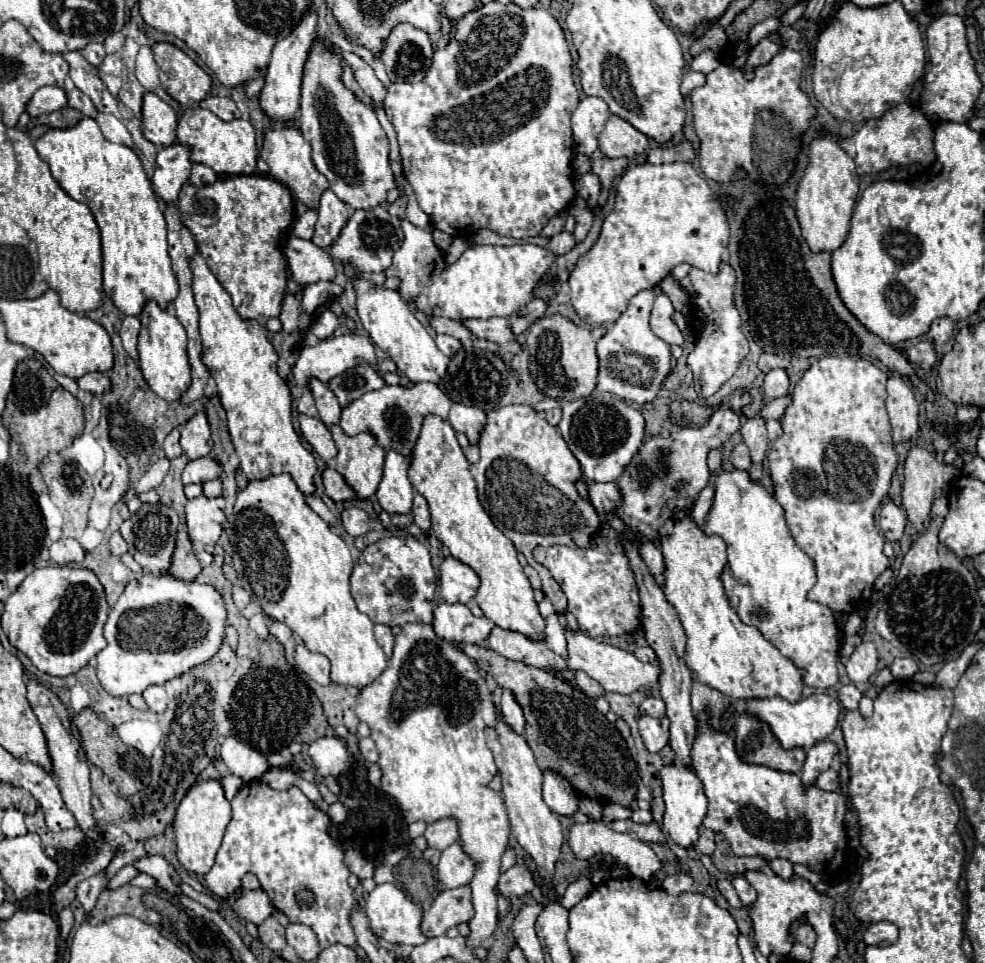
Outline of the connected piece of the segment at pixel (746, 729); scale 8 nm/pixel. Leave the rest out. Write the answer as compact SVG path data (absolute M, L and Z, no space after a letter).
M739 715L735 723L735 749L743 763L765 765L785 773L799 773L805 761L803 749L781 749L769 727L749 715Z

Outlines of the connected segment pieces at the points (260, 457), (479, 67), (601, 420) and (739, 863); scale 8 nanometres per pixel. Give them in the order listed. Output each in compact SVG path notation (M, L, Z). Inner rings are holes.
M197 251L189 259L193 273L195 305L201 313L199 331L203 341L203 363L217 383L221 405L227 413L227 427L233 447L241 461L241 471L247 481L263 481L271 475L289 473L301 493L315 493L315 457L301 445L291 423L291 395L285 381L277 375L277 353L265 335L265 327L257 321L247 321L237 315L229 293L209 271L203 255ZM257 427L263 437L259 445L251 445L241 437L243 429Z
M491 1L491 3L471 11L461 21L457 21L451 43L445 49L435 51L433 63L431 63L425 79L415 85L393 83L387 89L387 97L383 103L385 103L389 121L393 125L393 129L397 131L403 173L405 173L409 185L413 187L419 207L429 215L435 229L439 229L451 237L461 237L461 239L469 239L479 229L489 229L489 231L495 231L505 237L527 239L527 237L539 235L551 217L565 211L573 203L575 191L573 191L571 161L575 155L575 147L573 147L573 133L571 133L569 119L571 119L571 113L577 109L579 93L573 83L571 53L569 53L563 29L559 27L559 23L553 19L553 15L547 9L521 9L515 3L501 5L499 1Z
M595 391L585 399L565 403L563 417L557 429L561 431L561 437L569 445L575 459L579 461L581 471L587 479L617 481L621 471L625 469L625 463L629 463L629 459L637 453L637 449L643 443L645 421L641 411L637 411L633 405L625 403L623 399ZM613 451L617 451L617 457L607 457Z
M723 833L715 835L717 839L717 849L713 853L713 863L719 871L723 871L725 875L743 875L749 869L759 869L761 867L761 859L757 857L737 857L733 855L729 841Z

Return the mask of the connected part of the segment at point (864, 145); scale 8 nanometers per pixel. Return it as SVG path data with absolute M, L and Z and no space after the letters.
M901 103L893 107L893 111L885 113L881 119L867 121L853 137L839 139L839 145L847 151L851 159L855 159L855 167L859 175L865 173L877 173L887 167L897 165L913 165L923 163L929 167L935 161L935 149L933 146L934 127L919 107L911 103Z

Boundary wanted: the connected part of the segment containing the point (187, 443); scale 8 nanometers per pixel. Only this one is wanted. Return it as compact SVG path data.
M203 411L195 413L183 427L181 427L181 447L189 459L199 459L211 453L211 433L207 425L207 417Z

